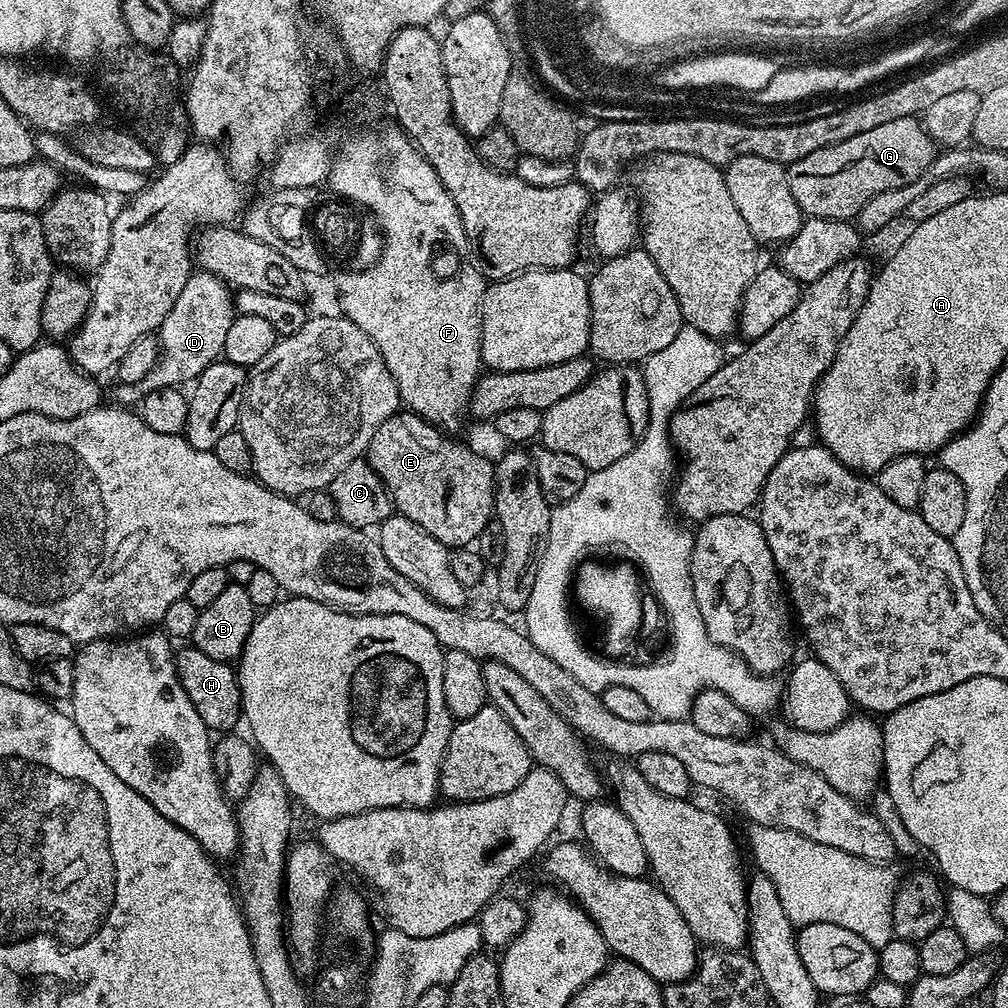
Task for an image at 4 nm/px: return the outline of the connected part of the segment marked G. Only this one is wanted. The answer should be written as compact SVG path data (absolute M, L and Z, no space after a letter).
M907 116L894 118L894 122L885 122L882 126L874 126L874 130L866 130L863 134L854 134L854 138L846 138L846 142L822 146L822 150L814 150L814 154L798 158L798 162L787 165L786 169L790 191L805 217L817 216L852 222L859 217L862 206L866 206L870 198L886 190L898 190L898 186L912 184L915 180L924 180L937 155L938 146L925 131L923 123L915 116Z

